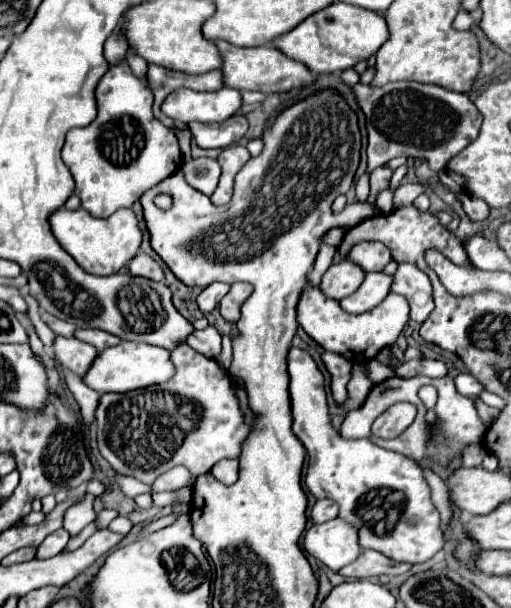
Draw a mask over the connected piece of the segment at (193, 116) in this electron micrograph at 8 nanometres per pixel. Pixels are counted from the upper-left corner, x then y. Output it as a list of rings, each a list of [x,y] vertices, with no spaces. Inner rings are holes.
[[[222,87],[222,91],[210,91],[210,93],[176,89],[164,99],[162,113],[182,123],[190,123],[190,121],[220,123],[230,115],[238,113],[240,105],[242,99],[236,89]]]

